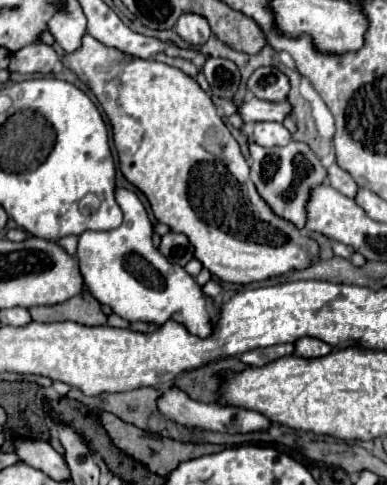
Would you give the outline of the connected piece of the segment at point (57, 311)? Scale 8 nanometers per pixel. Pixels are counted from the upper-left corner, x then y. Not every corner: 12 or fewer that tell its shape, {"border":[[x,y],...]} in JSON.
{"border":[[89,292],[29,308],[35,322],[71,320],[103,326],[105,312]]}

